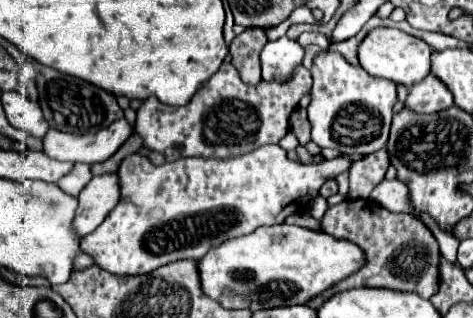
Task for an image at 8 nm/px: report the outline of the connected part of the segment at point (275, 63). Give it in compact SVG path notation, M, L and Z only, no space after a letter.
M280 37L276 41L268 41L260 53L262 81L288 81L298 65L302 65L304 47L298 41Z

